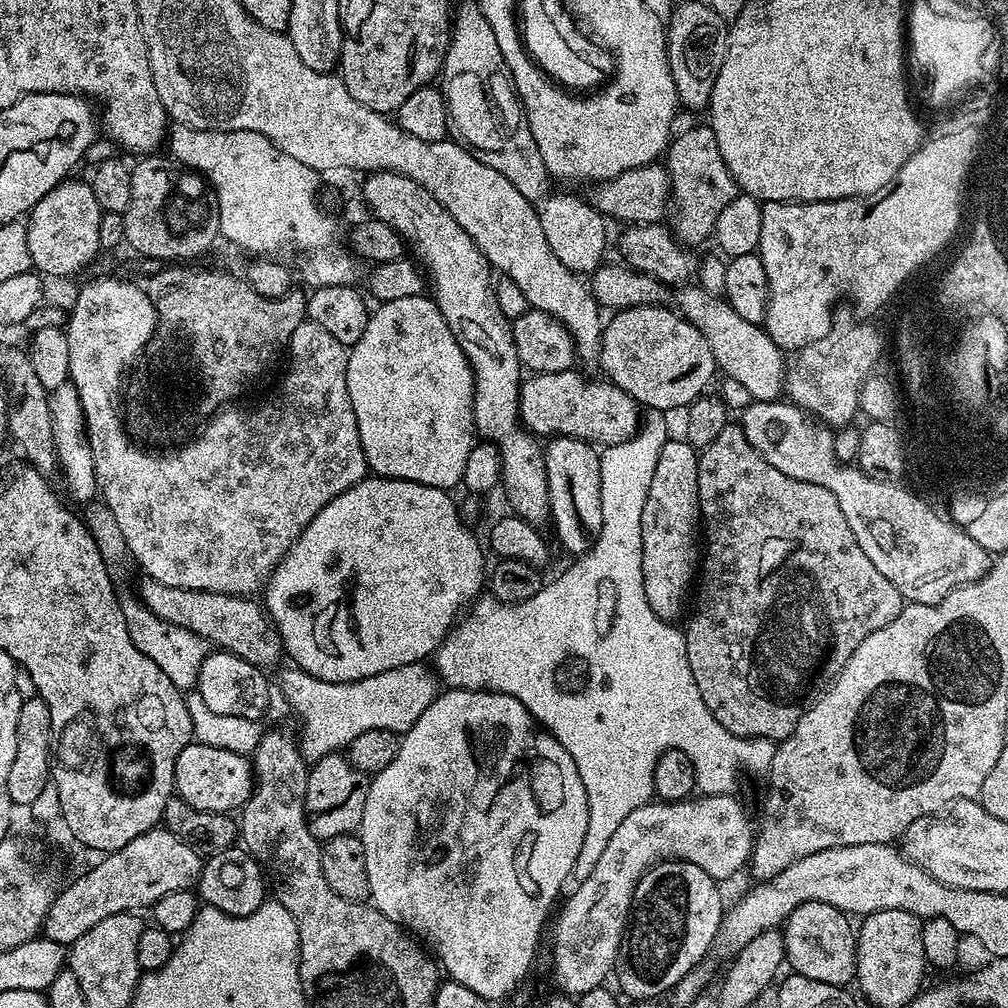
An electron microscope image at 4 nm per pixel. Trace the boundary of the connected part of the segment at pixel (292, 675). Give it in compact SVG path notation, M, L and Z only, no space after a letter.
M424 662L394 666L394 670L374 674L370 678L362 678L354 682L322 682L322 678L314 678L301 668L281 667L279 669L279 672L281 671L280 692L284 695L285 702L296 711L296 716L300 719L298 743L300 753L305 760L315 762L332 752L347 749L348 745L354 742L354 738L358 738L358 734L366 734L366 730L390 730L397 734L410 731L414 722L422 718L426 706L430 706L430 702L434 702L442 691L439 678L427 668L428 666Z

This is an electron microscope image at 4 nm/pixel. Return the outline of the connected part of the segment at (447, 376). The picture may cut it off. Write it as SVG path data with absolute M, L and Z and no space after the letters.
M427 295L398 298L377 308L369 315L362 338L351 345L346 366L346 390L350 390L350 402L358 418L366 462L377 476L452 490L463 481L466 458L470 458L470 450L478 440L472 422L476 374L450 326L446 326L435 299Z

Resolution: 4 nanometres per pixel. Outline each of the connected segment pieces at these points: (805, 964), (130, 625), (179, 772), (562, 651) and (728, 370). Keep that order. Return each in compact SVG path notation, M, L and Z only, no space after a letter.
M822 902L799 904L782 925L784 958L795 975L843 988L856 979L856 933L853 921L834 906Z
M132 589L117 591L119 606L122 609L122 616L126 621L126 630L130 635L131 642L136 649L150 658L152 662L173 682L174 686L183 692L191 691L197 682L202 662L211 651L211 644L208 640L202 639L193 631L185 627L175 626L174 623L166 622L158 618L148 607L141 603L139 595Z
M193 742L185 746L182 754L178 754L174 782L175 795L194 806L194 810L232 814L243 809L245 802L252 797L254 769L248 756L234 754L234 750L218 750L218 746Z
M656 410L649 411L646 416L646 423L639 432L635 432L631 438L621 444L607 445L600 452L600 469L602 470L602 530L596 535L596 541L592 543L589 552L579 557L557 580L549 579L534 598L526 598L517 604L507 604L497 600L491 594L484 594L479 597L467 609L466 615L448 633L440 647L434 653L436 660L436 672L445 680L449 689L469 688L475 692L501 692L510 698L518 698L522 706L526 706L528 713L535 718L537 725L549 732L557 742L564 747L574 758L574 766L578 766L578 778L582 778L582 786L586 790L586 802L588 803L588 829L586 838L582 838L582 850L578 850L578 858L574 869L574 876L577 881L585 880L594 870L594 862L598 862L600 855L606 851L606 842L618 830L618 825L626 819L630 810L638 810L638 806L649 803L654 793L654 766L658 758L666 750L682 750L687 752L690 762L696 771L696 786L706 796L731 796L740 784L740 771L767 773L768 767L774 762L777 741L758 738L753 740L742 736L732 736L730 730L726 730L706 710L706 702L702 702L702 694L698 694L698 685L694 683L694 674L690 670L690 662L686 658L686 642L684 634L675 623L658 618L654 610L650 610L650 602L646 598L644 579L642 578L642 510L646 506L646 494L650 494L650 482L654 482L654 470L658 462L658 454L662 454L662 446L670 438L668 424L663 420L661 413Z
M680 286L675 292L675 311L702 330L706 342L710 342L710 350L714 350L719 371L724 376L735 378L742 386L746 386L753 400L774 400L784 392L785 353L761 325L746 322L746 318L742 318L742 314L728 305L723 296L708 294L699 286Z

